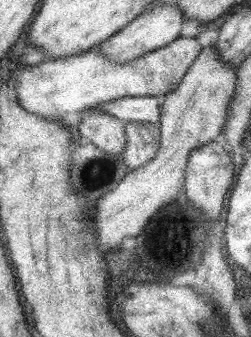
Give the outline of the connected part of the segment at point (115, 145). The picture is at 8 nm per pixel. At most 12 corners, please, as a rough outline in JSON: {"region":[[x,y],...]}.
{"region":[[102,110],[83,113],[82,139],[107,154],[125,146],[124,123]]}

